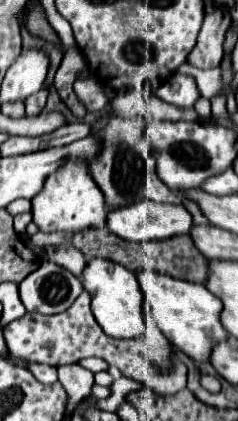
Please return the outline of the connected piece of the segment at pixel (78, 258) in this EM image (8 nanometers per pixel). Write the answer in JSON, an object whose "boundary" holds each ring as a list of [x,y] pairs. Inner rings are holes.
{"boundary":[[[72,245],[64,247],[64,251],[56,251],[56,255],[52,255],[52,259],[48,259],[48,261],[64,265],[66,269],[70,269],[78,277],[82,277],[84,269],[86,269],[86,263],[88,263],[86,257],[80,251],[76,251]]]}

